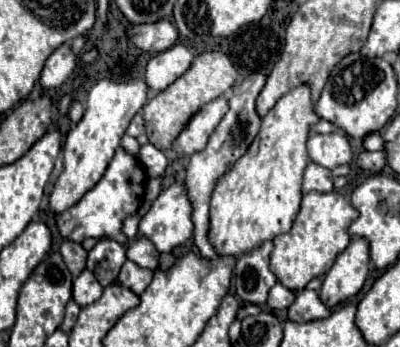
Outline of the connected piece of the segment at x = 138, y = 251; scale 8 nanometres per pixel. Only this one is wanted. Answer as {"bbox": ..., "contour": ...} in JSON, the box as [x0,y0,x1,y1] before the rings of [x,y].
{"bbox":[126,237,158,269],"contour":[[[136,237],[128,249],[126,249],[126,257],[134,263],[138,263],[140,267],[148,267],[148,269],[154,269],[158,267],[158,249],[154,247],[154,243],[150,243],[150,239],[146,237]]]}

